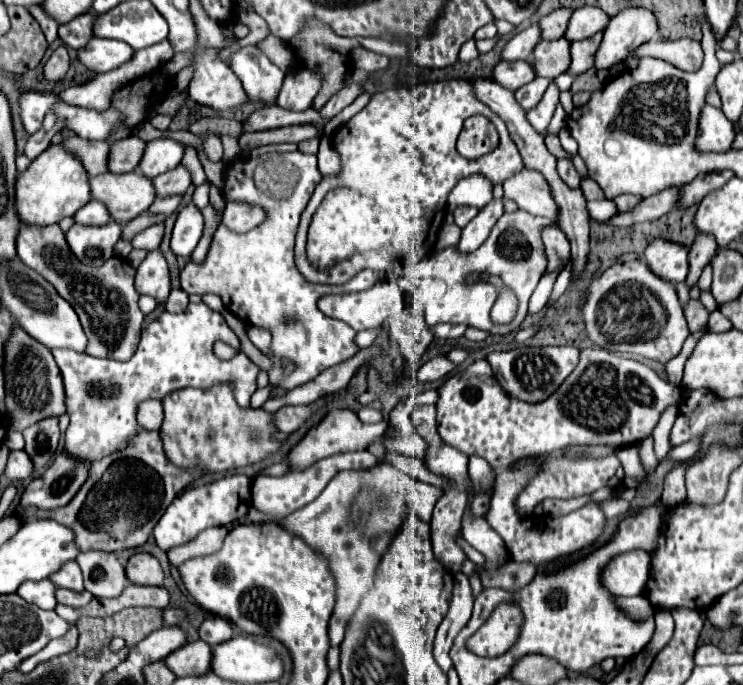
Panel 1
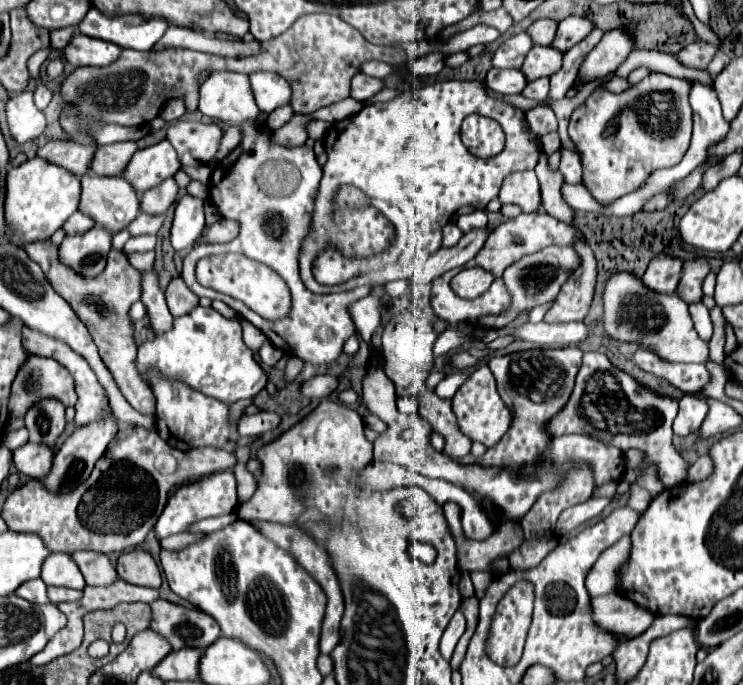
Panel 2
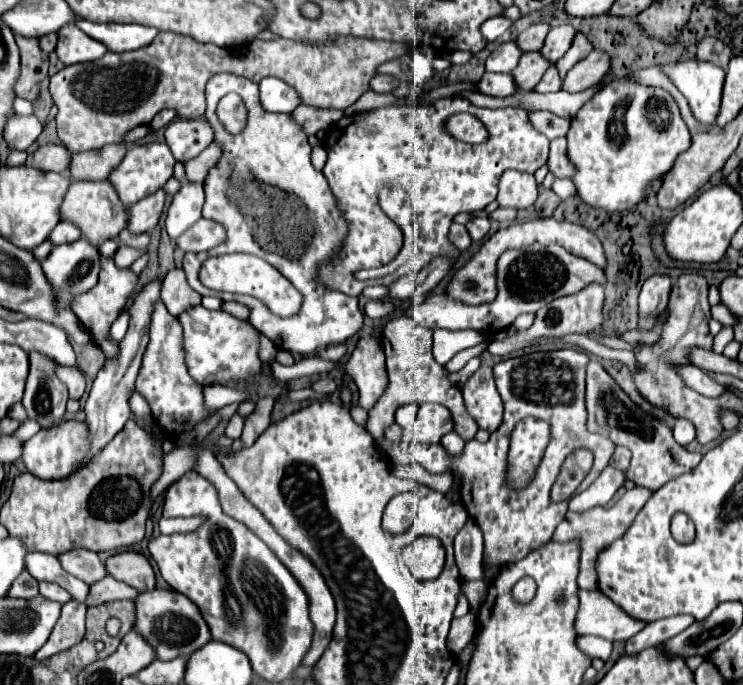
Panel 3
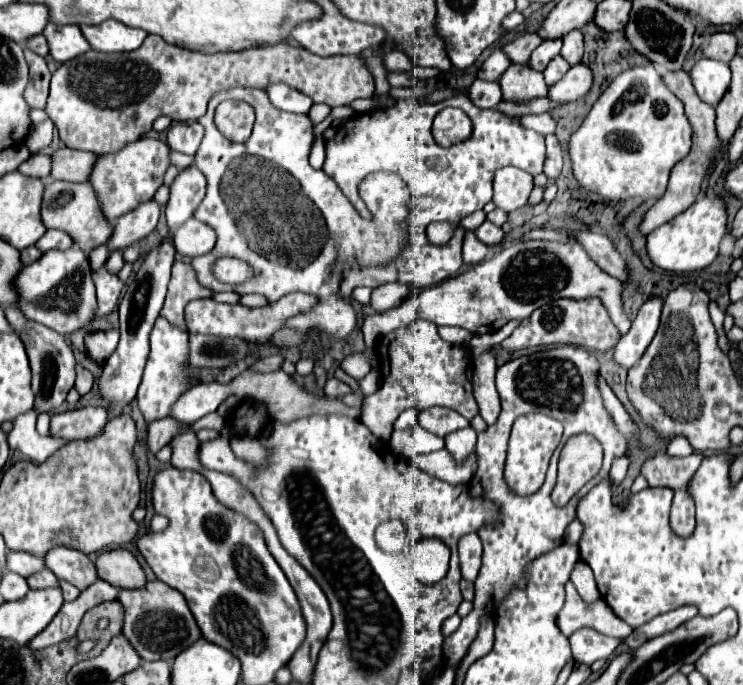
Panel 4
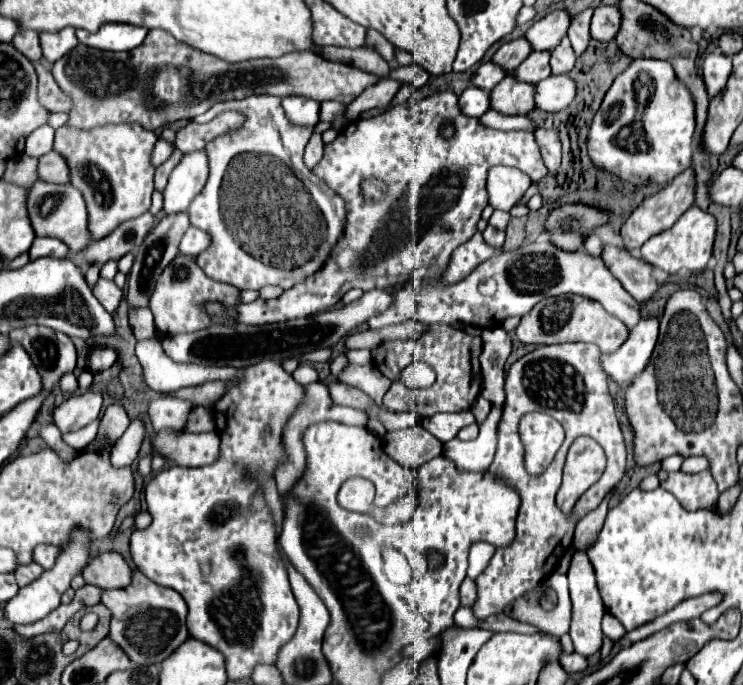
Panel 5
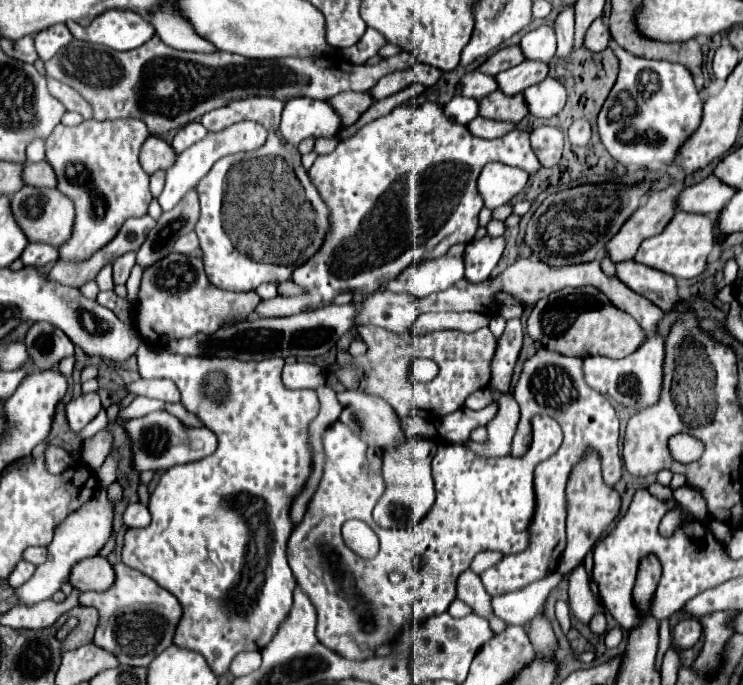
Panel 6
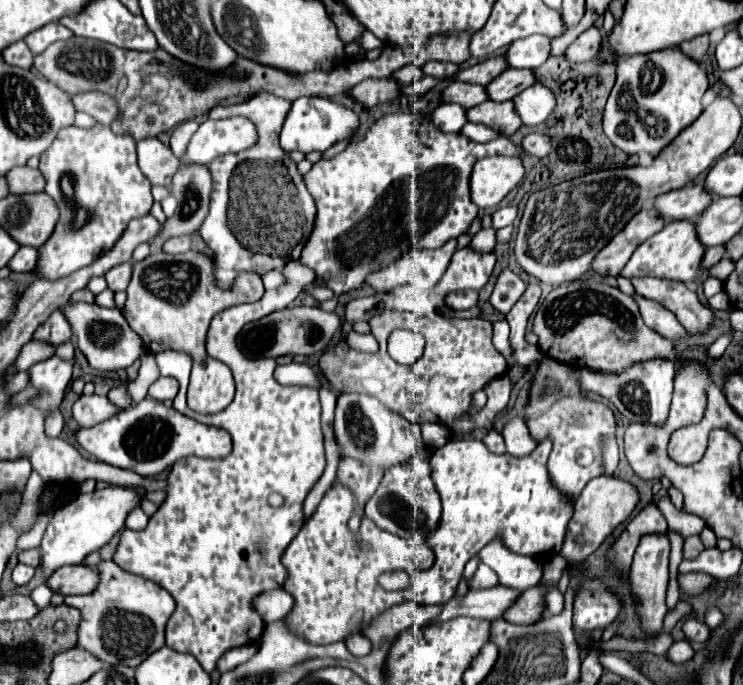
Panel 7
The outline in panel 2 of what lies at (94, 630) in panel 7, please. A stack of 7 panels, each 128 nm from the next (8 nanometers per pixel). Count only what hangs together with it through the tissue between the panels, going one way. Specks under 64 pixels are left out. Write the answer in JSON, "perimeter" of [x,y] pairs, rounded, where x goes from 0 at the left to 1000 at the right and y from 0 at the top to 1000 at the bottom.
{"perimeter":[[[218,873],[202,879],[202,888],[202,920],[221,928],[231,949],[240,949],[245,943],[275,949],[299,928],[291,905],[285,905],[285,899],[275,896],[272,891],[248,888]]]}

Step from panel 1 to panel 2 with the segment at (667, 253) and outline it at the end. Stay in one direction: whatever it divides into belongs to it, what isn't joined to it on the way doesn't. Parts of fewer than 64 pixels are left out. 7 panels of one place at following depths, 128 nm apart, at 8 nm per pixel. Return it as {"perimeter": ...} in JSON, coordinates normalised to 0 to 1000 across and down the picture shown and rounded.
{"perimeter":[[[883,374],[872,388],[869,400],[864,403],[864,415],[880,426],[904,429],[915,412],[918,380],[902,374]]]}

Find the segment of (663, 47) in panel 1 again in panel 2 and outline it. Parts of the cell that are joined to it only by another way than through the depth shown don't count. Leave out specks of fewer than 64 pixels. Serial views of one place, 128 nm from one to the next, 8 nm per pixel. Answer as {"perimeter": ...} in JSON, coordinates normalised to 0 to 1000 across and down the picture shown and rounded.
{"perimeter":[[[942,58],[942,61],[926,64],[926,70],[921,70],[921,76],[913,76],[910,85],[913,85],[921,96],[950,102],[950,96],[953,96],[956,88],[964,82],[964,76],[966,76],[966,67]]]}

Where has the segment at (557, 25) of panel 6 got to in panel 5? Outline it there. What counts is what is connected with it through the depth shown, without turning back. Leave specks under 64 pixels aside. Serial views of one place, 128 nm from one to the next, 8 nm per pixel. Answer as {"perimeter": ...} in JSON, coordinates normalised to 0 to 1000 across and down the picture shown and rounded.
{"perimeter":[[[759,53],[756,61],[740,79],[743,79],[743,85],[740,85],[743,108],[764,108],[773,99],[775,79],[770,73],[770,64],[767,64],[764,53]]]}

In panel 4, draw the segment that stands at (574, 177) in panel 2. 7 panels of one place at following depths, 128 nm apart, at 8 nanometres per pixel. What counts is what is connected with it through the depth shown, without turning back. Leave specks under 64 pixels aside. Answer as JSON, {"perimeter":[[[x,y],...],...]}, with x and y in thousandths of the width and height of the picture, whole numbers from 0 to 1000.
{"perimeter":[[[738,196],[735,199],[735,236],[732,236],[732,254],[746,263],[751,260],[756,248],[756,216],[754,216],[754,207],[746,196]]]}

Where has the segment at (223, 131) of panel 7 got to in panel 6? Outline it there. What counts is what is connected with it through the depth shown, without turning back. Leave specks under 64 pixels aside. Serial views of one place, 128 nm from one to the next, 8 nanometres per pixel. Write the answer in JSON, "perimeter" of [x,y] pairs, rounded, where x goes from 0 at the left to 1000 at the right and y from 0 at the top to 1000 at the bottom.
{"perimeter":[[[334,175],[334,181],[312,181],[312,184],[301,187],[301,193],[280,193],[272,204],[266,204],[264,210],[250,216],[245,225],[240,225],[237,239],[223,251],[223,272],[221,272],[221,280],[213,286],[218,307],[221,309],[231,307],[245,292],[248,280],[253,280],[253,274],[261,274],[269,266],[269,260],[275,260],[280,254],[285,239],[291,234],[296,234],[299,228],[328,222],[328,219],[345,219],[355,207],[358,207],[358,187],[345,178],[336,178],[336,175]]]}

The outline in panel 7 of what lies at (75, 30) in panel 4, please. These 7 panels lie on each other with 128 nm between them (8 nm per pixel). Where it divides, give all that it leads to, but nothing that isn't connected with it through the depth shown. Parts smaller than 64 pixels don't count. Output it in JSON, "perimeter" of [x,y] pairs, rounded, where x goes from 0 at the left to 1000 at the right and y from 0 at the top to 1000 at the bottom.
{"perimeter":[[[70,32],[70,35],[65,35],[65,38],[59,38],[59,41],[48,44],[48,47],[40,47],[40,50],[32,55],[32,61],[35,61],[38,70],[43,73],[43,79],[54,79],[54,76],[59,76],[67,64],[73,64],[73,61],[78,61],[78,58],[89,58],[89,55],[94,55],[94,53],[97,53],[97,47],[94,47],[89,38],[83,38],[81,32]]]}

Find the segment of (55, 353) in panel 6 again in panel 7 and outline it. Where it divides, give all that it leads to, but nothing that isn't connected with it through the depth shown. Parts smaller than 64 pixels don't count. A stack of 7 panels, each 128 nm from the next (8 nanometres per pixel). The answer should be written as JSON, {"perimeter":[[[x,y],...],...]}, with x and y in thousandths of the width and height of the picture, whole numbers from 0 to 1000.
{"perimeter":[[[81,450],[73,453],[70,461],[65,461],[65,467],[59,473],[54,473],[51,482],[46,485],[46,496],[59,496],[59,499],[67,499],[73,505],[78,505],[94,493],[97,493],[94,473]]]}

